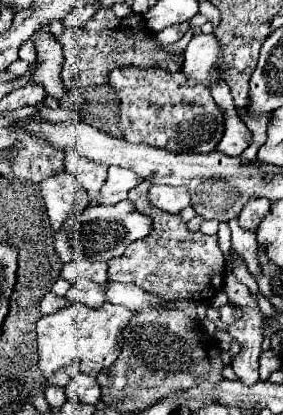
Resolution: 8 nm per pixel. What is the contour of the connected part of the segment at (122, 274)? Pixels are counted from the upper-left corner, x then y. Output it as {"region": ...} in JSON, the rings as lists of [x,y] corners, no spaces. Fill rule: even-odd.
{"region":[[[145,177],[139,187],[131,189],[129,201],[135,201],[135,209],[145,213],[153,221],[153,229],[145,239],[131,243],[117,259],[107,261],[107,281],[133,283],[143,291],[159,297],[161,301],[209,301],[223,287],[225,259],[217,243],[217,235],[203,235],[201,231],[189,231],[187,223],[173,213],[163,213],[147,201],[147,189],[151,181]]]}

